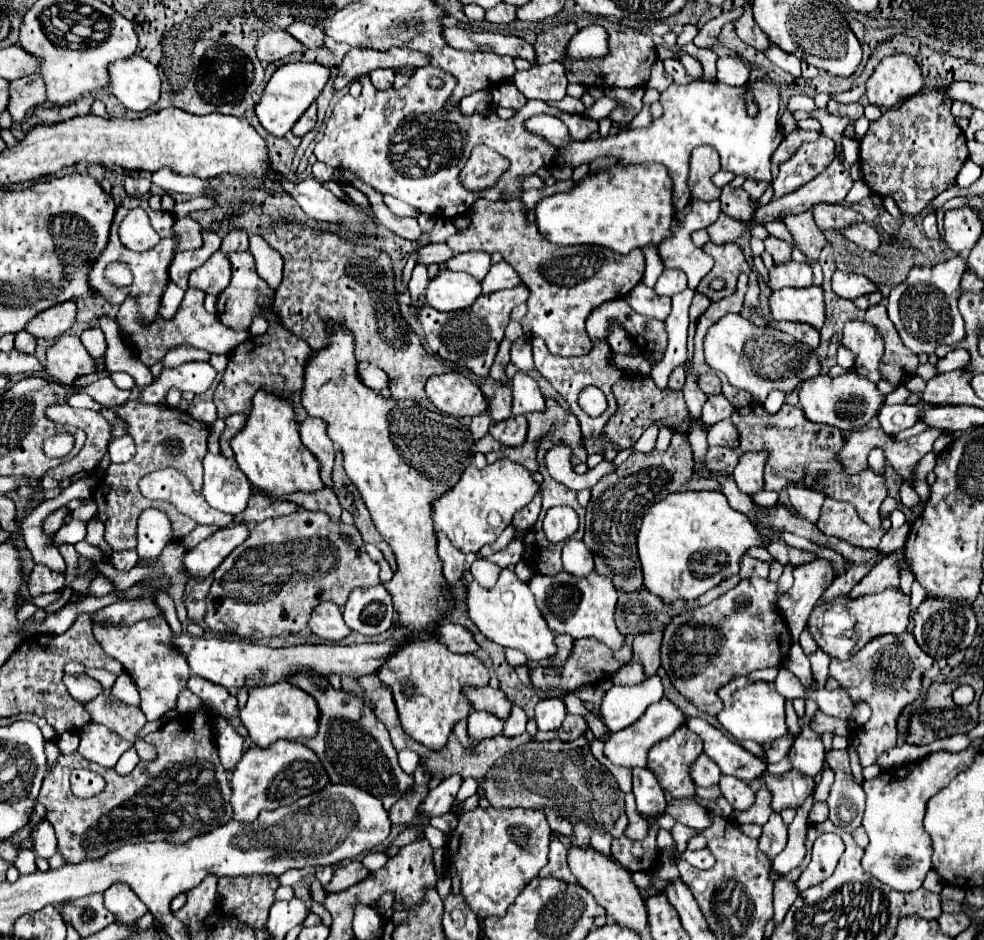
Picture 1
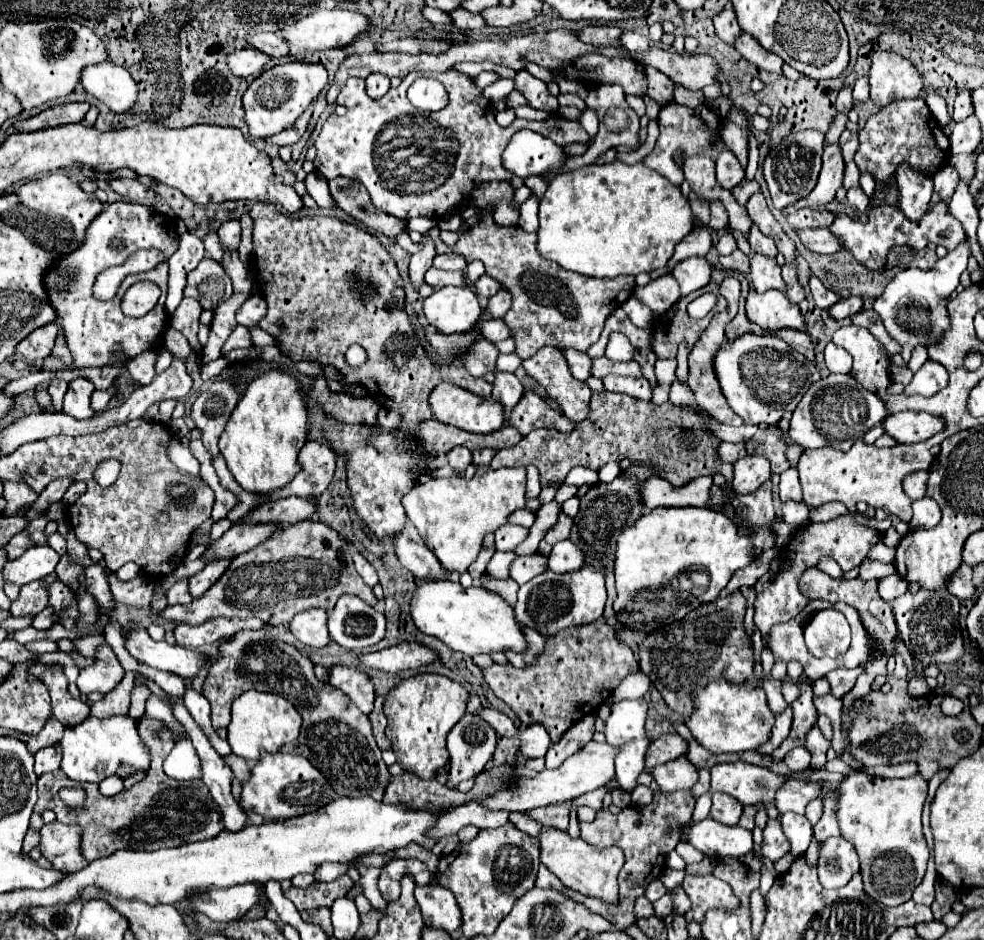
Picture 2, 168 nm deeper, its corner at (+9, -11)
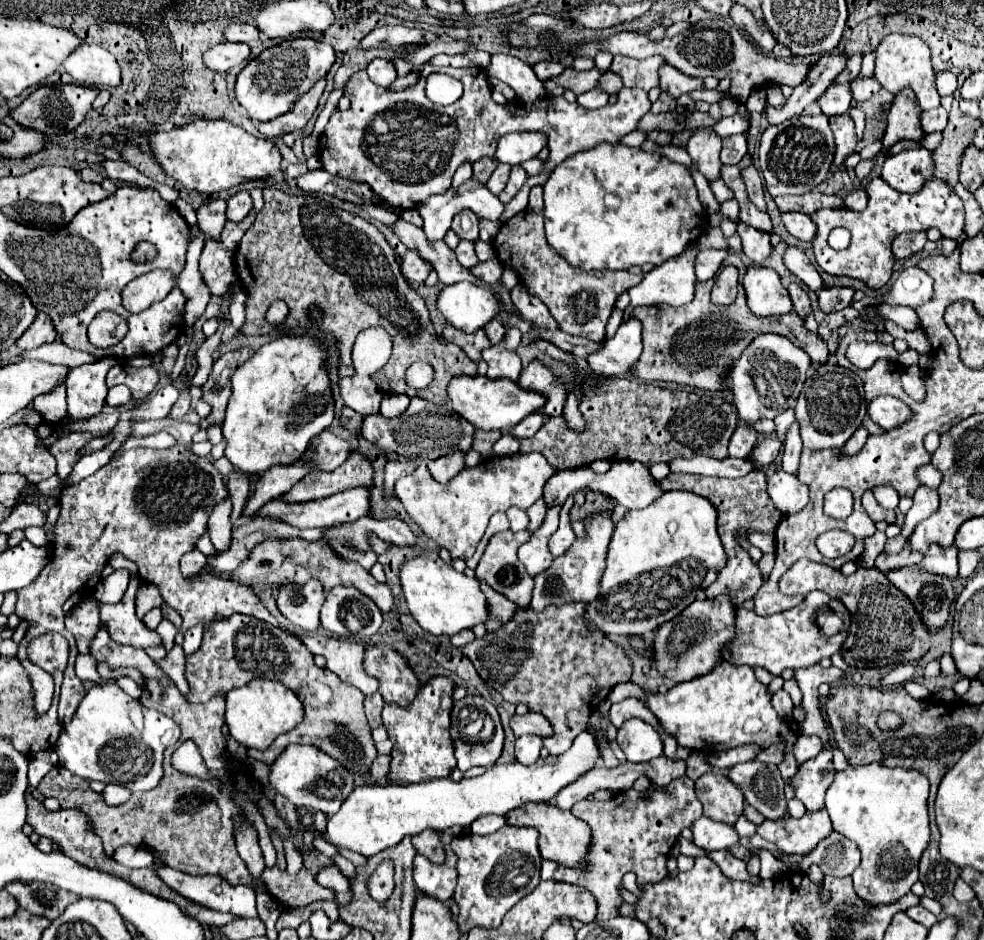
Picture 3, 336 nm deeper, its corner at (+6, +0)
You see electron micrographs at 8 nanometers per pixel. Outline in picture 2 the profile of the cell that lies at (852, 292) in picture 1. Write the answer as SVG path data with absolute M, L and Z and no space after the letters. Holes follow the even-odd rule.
M811 277L809 285L811 285L811 293L813 293L813 299L815 299L817 307L821 307L821 309L829 309L829 307L833 307L841 299L837 293L827 289L817 277Z

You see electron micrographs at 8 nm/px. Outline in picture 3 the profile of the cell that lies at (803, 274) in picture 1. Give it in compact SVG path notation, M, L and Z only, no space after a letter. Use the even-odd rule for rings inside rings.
M738 222L738 234L742 238L742 248L744 248L744 256L754 262L754 264L762 264L762 260L766 260L772 252L772 244L770 244L770 234L756 230L744 222Z

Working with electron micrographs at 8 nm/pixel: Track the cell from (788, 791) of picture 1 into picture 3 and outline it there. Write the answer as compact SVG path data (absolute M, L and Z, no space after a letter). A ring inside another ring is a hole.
M824 748L816 758L804 762L804 767L798 770L798 774L792 780L796 798L806 806L808 812L824 808L824 794L836 774L832 758L832 752ZM808 767L810 772L807 772Z

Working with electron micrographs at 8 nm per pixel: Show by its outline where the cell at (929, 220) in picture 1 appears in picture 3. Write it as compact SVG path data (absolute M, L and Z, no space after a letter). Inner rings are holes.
M904 150L894 156L886 156L882 164L882 178L900 192L920 190L926 180L932 178L934 164L928 150Z

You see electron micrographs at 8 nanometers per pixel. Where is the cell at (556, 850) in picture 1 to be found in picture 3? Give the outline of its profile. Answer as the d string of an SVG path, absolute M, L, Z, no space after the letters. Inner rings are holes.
M682 776L664 788L654 784L646 792L636 792L634 788L630 788L626 792L614 794L614 798L608 802L580 800L574 804L570 812L590 826L592 848L608 848L608 862L604 858L588 856L584 858L584 866L568 868L568 866L560 866L544 860L542 880L564 880L568 884L576 884L590 890L598 906L602 906L602 916L598 916L596 920L606 922L618 916L618 906L622 904L618 888L626 872L636 872L638 884L660 882L668 876L666 862L668 862L670 850L680 830L690 826L692 820L702 816L702 804L694 794L694 782L688 776Z

